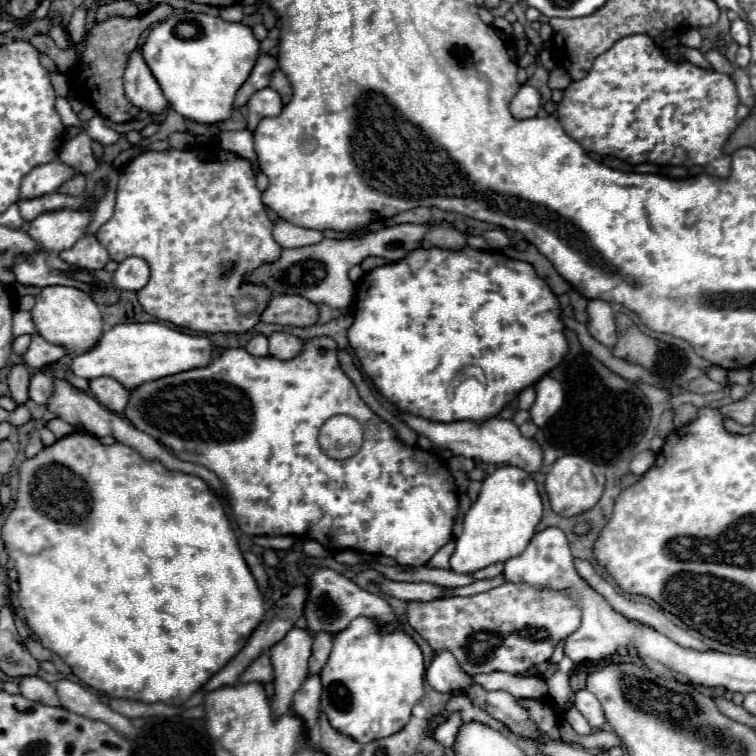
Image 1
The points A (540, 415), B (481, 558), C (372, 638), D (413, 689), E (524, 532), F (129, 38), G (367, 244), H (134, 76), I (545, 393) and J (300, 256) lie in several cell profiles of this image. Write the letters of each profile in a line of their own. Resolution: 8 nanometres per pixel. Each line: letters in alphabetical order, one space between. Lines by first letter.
A I
B E
C D
F
G J
H

